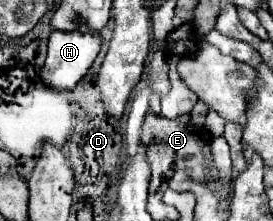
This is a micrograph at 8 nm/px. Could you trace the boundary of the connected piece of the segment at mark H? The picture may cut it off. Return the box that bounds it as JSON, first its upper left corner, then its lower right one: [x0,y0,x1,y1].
[41,32,101,90]

